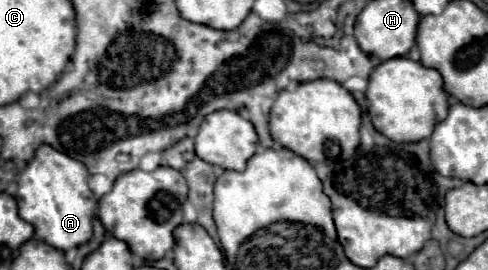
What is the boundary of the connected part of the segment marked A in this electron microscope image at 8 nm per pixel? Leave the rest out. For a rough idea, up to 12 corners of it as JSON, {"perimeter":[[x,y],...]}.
{"perimeter":[[43,144],[19,174],[19,216],[71,250],[93,236],[85,164]]}

